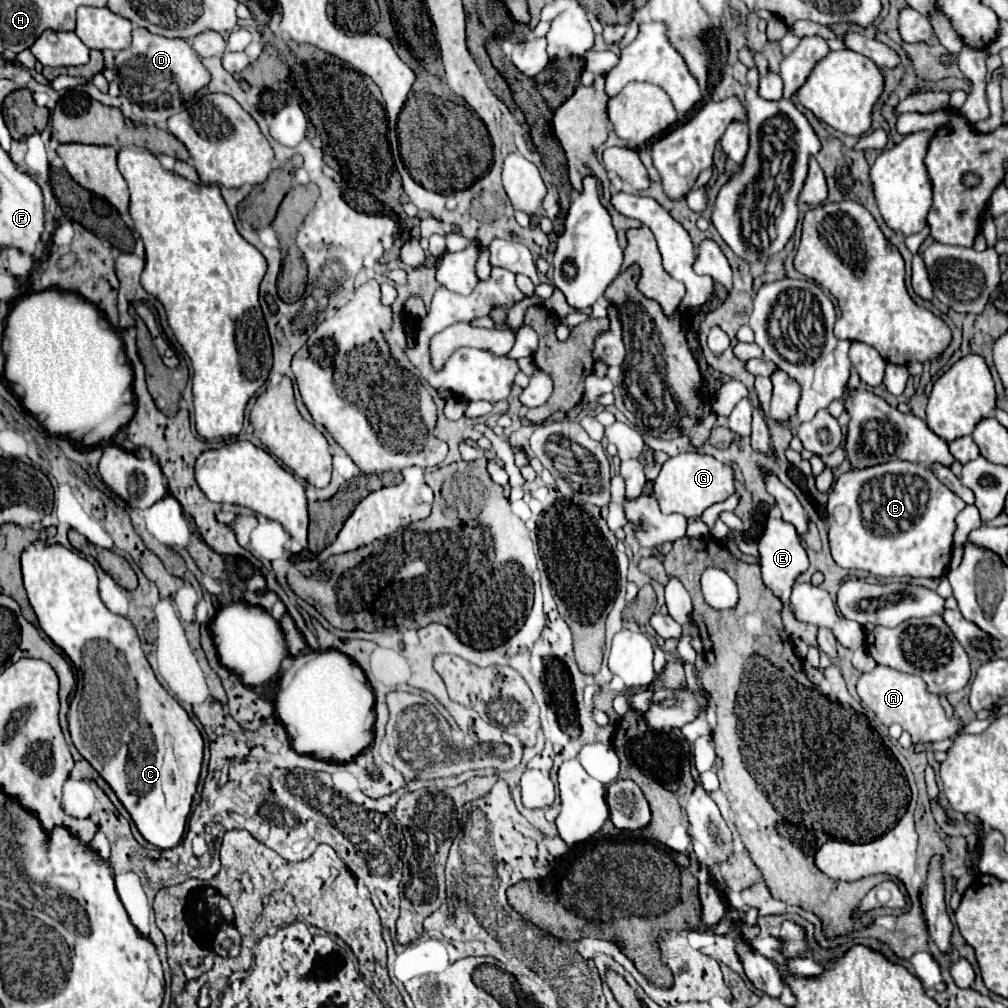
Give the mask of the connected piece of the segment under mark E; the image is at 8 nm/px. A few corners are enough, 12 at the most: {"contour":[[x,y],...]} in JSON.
{"contour":[[768,518],[758,540],[764,584],[788,602],[808,556],[792,524]]}

